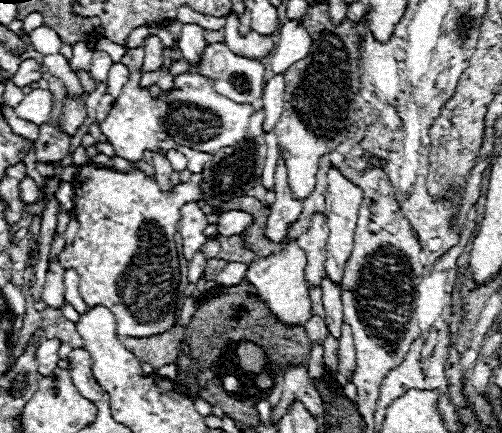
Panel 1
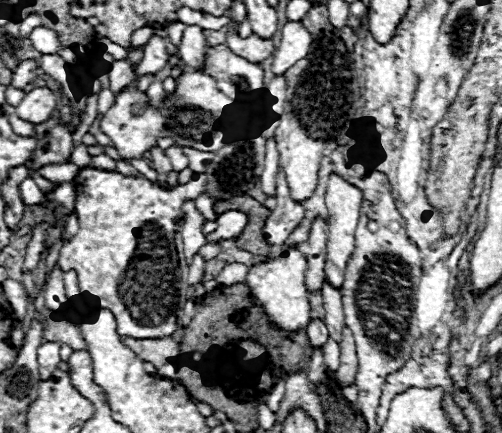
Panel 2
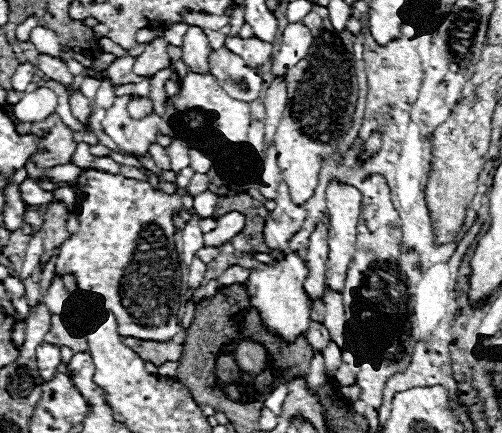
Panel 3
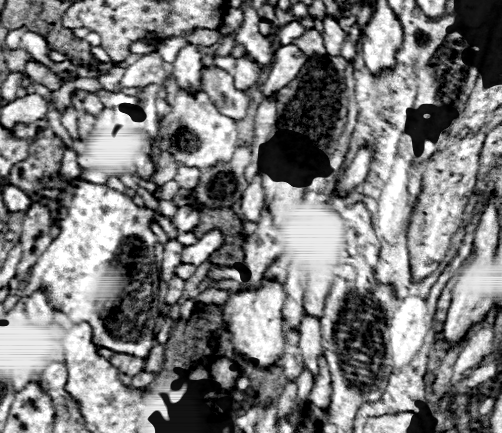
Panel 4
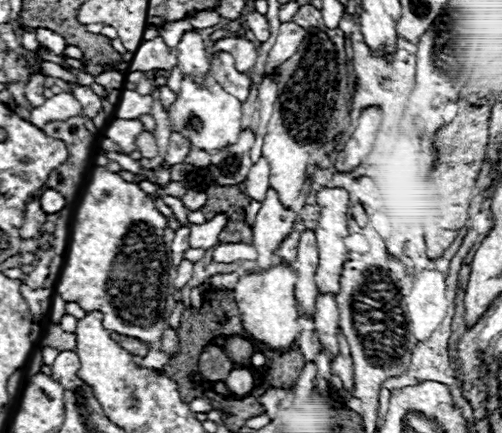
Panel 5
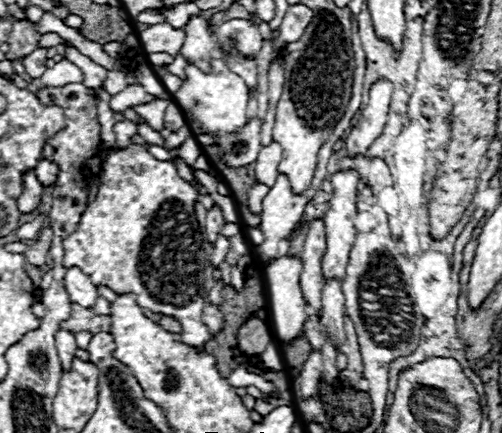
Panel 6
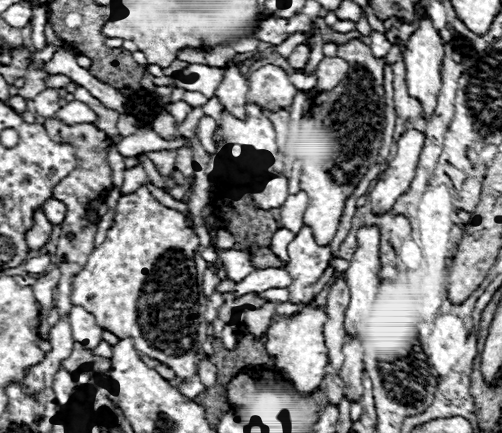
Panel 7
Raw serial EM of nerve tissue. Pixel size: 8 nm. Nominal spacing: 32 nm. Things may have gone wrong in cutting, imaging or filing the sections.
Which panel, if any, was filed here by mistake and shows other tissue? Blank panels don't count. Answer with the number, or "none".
none

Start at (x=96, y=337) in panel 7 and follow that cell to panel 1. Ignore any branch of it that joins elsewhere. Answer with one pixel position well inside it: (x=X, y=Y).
(x=54, y=290)

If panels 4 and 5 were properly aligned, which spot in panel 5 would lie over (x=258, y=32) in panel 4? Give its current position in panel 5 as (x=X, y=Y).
(x=257, y=10)

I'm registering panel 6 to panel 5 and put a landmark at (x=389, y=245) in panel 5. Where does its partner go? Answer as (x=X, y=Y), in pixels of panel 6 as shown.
(x=394, y=223)

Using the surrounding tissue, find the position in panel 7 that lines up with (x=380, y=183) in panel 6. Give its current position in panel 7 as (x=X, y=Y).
(x=402, y=239)

